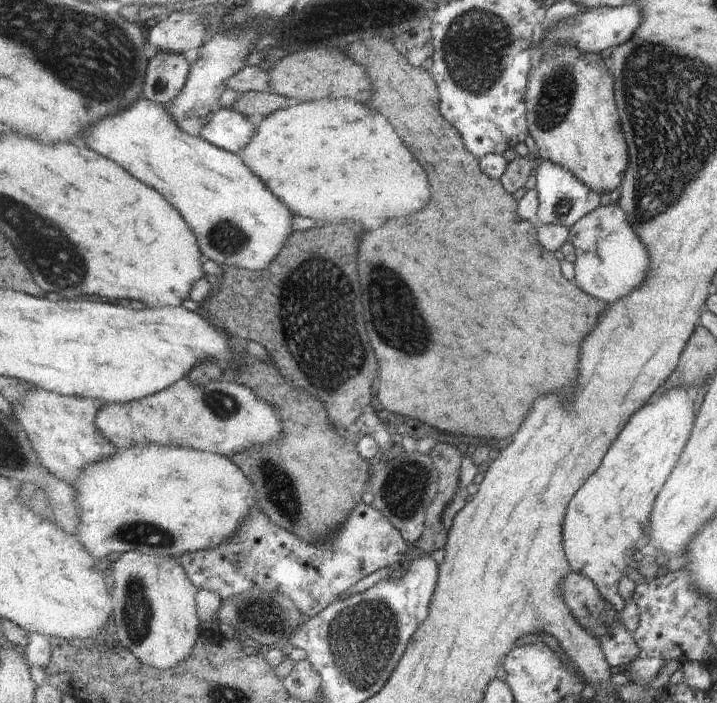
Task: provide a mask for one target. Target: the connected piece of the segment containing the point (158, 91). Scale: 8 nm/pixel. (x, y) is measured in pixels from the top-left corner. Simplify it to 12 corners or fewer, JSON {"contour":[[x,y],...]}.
{"contour":[[156,52],[143,98],[171,104],[190,66],[181,53]]}

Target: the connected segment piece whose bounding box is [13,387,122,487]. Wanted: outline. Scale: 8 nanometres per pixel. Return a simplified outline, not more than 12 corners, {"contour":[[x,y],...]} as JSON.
{"contour":[[28,392],[14,414],[42,465],[72,487],[122,448],[106,402]]}

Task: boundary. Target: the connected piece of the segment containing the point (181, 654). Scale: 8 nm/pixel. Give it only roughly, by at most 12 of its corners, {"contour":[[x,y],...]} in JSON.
{"contour":[[175,557],[110,564],[118,642],[175,668],[202,634]]}

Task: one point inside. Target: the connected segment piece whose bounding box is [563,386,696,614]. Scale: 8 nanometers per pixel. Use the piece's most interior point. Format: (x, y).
(609, 519)

